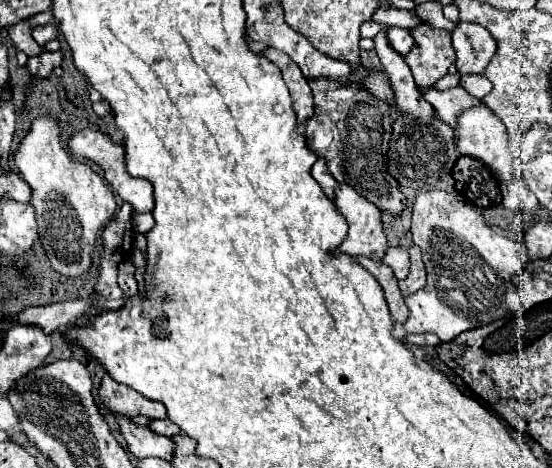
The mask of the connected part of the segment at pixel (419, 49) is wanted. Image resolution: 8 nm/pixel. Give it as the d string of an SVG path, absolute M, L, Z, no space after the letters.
M425 22L415 26L411 30L411 36L415 44L405 56L405 62L409 64L417 86L433 86L455 62L451 36L447 30L433 28Z

